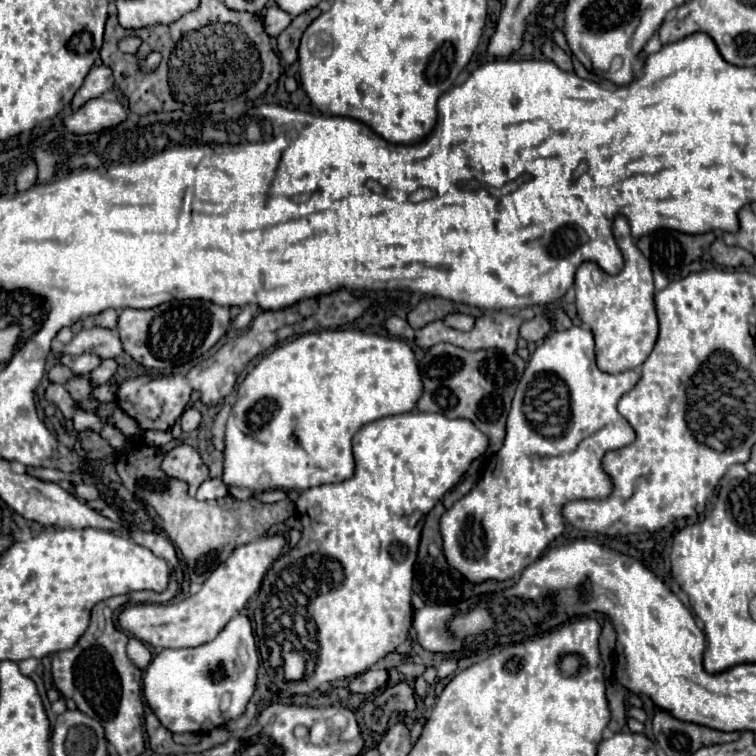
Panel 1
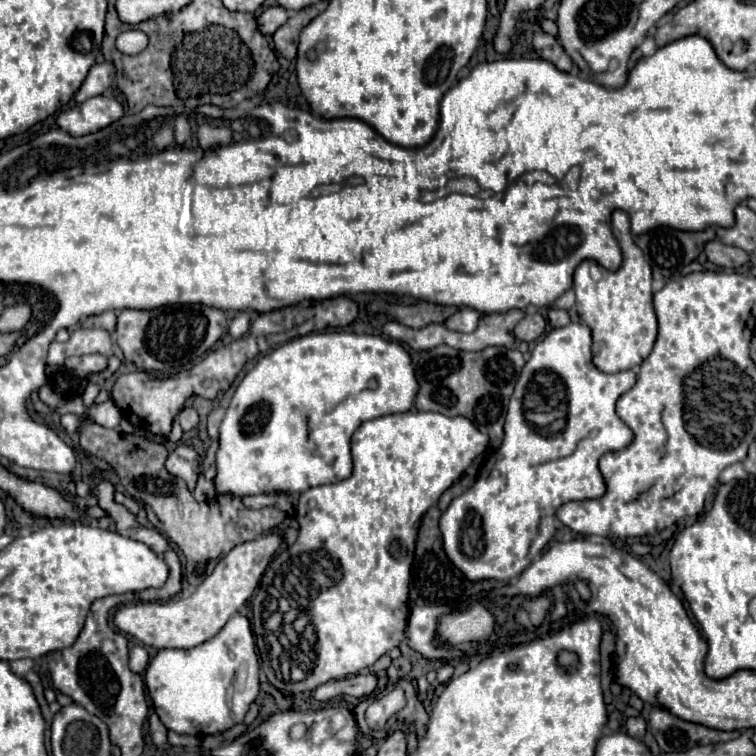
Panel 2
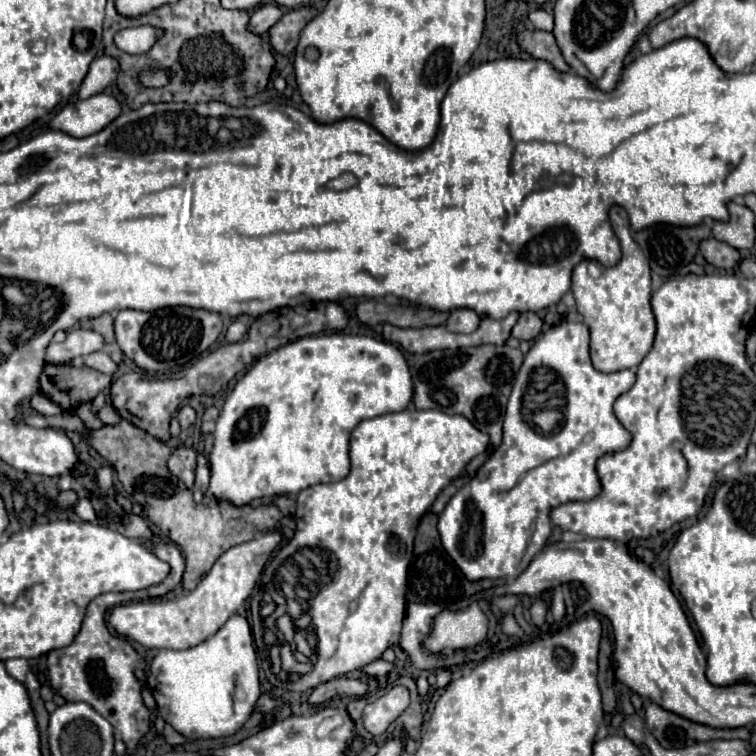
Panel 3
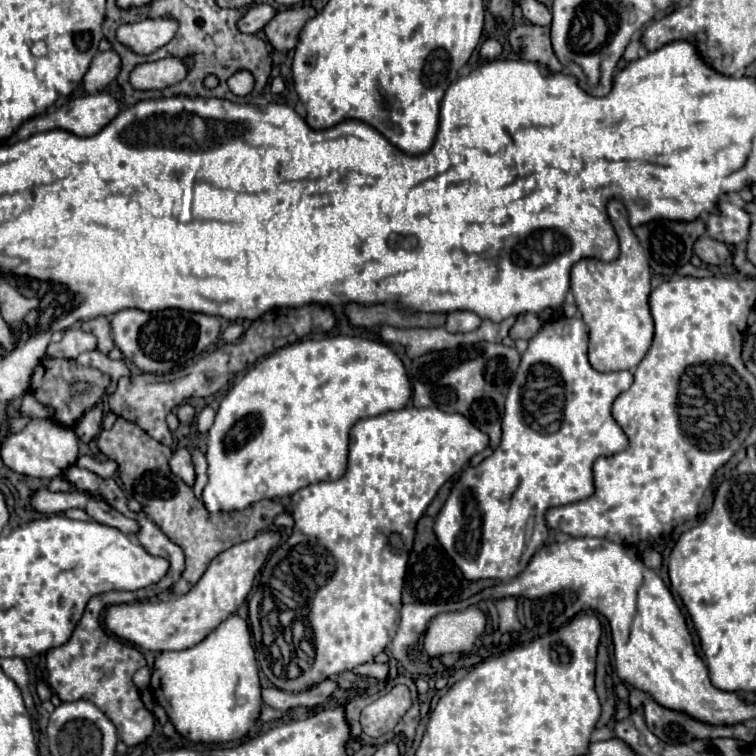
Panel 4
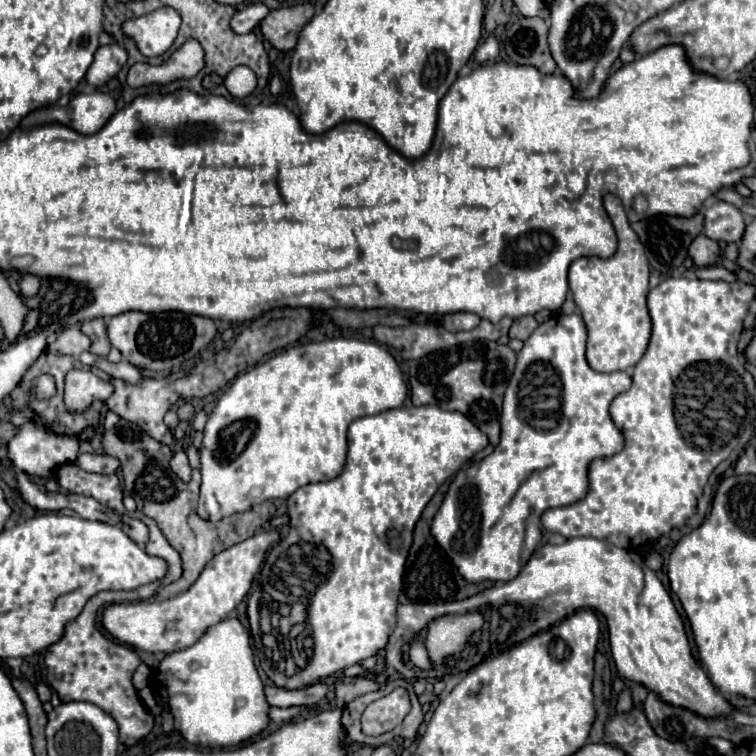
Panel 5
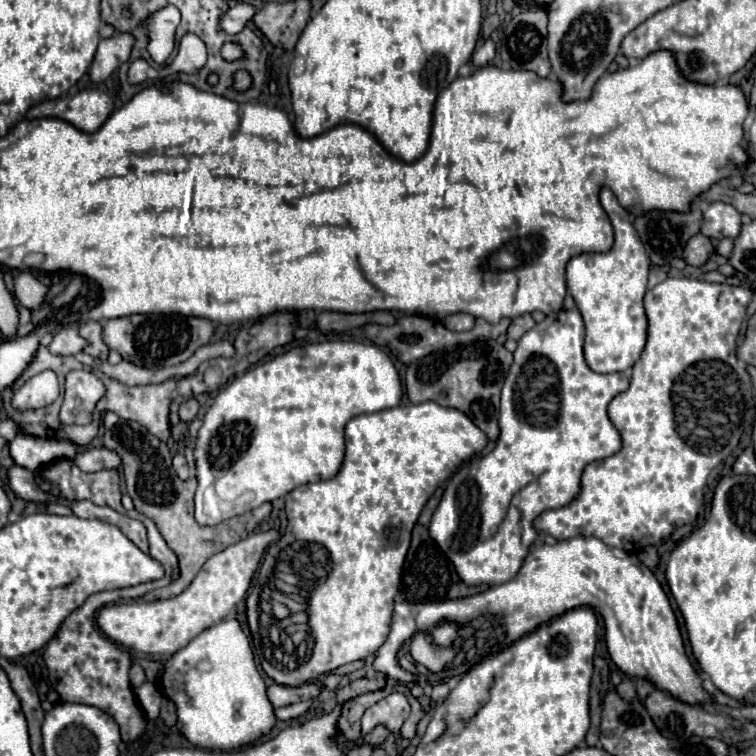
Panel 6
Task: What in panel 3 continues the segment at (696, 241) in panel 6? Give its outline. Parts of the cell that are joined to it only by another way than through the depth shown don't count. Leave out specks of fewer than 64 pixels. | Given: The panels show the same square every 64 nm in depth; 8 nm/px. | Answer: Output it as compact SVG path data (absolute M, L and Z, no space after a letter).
M706 238L700 242L700 254L704 256L704 260L712 266L718 268L734 268L740 262L740 252L724 242L718 242L716 238Z

